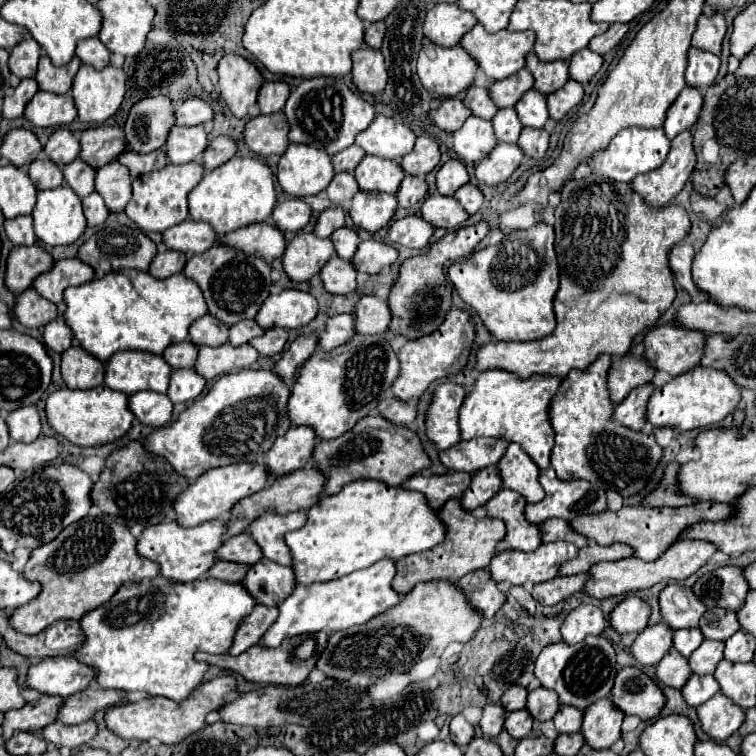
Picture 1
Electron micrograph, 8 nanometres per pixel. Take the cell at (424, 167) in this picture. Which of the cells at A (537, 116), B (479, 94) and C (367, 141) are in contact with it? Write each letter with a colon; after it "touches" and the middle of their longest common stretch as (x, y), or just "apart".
A: apart
B: apart
C: touches (411, 150)

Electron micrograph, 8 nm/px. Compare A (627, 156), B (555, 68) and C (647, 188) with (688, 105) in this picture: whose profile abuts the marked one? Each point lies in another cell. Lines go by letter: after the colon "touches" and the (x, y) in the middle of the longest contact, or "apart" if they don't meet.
A: touches (664, 134)
B: apart
C: touches (680, 133)

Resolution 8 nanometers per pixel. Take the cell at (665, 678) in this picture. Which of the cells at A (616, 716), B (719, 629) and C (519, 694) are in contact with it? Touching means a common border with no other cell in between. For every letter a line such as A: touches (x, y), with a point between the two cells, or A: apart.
A: apart
B: apart
C: apart

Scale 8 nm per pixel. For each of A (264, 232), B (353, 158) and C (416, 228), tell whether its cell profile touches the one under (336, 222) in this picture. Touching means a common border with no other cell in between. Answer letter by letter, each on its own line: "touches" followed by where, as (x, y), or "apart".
A: apart
B: apart
C: apart

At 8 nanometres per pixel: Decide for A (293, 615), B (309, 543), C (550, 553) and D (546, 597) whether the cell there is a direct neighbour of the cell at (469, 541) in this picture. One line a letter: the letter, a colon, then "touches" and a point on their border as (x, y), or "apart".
A: touches (391, 582)
B: touches (428, 549)
C: touches (490, 561)
D: apart

